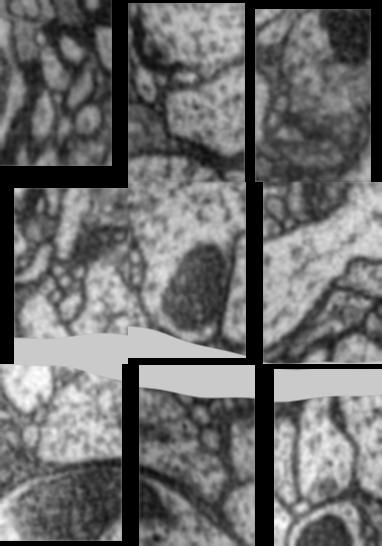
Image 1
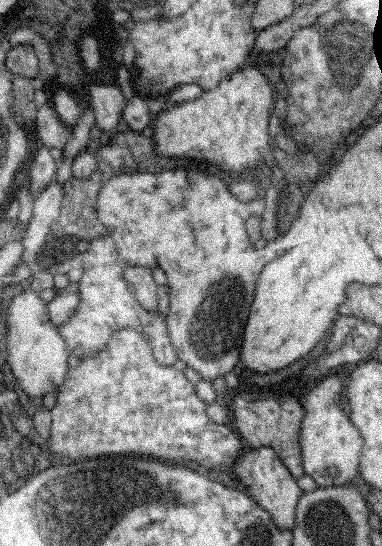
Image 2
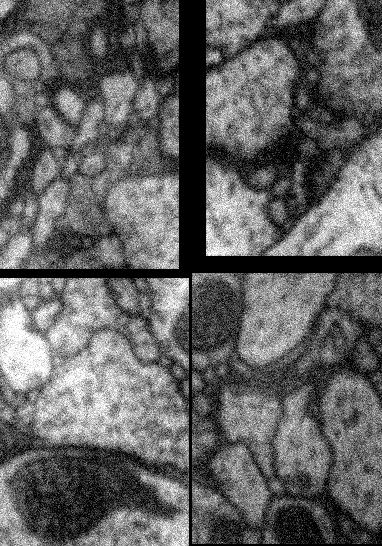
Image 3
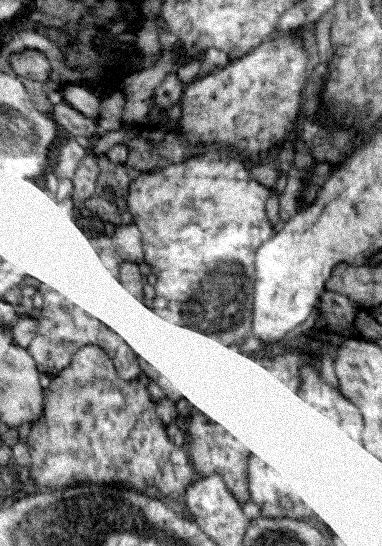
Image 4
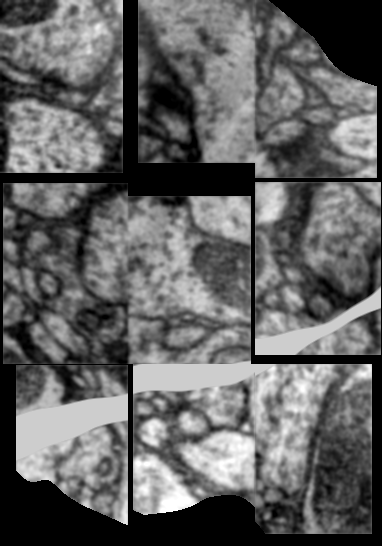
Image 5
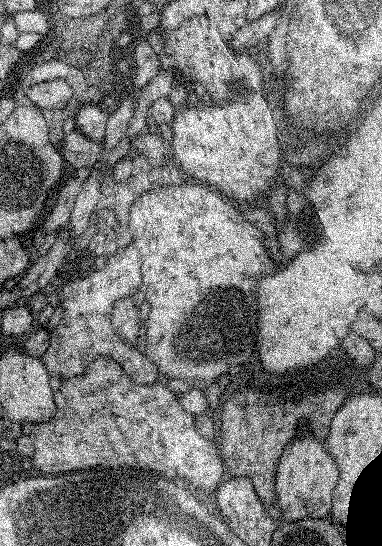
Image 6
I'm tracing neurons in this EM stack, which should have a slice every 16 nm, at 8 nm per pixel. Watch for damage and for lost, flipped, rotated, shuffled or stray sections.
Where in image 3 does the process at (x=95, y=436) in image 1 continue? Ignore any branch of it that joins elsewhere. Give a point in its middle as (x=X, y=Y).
(x=103, y=398)

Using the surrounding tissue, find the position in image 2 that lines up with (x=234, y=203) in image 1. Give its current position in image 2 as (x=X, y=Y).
(x=235, y=231)

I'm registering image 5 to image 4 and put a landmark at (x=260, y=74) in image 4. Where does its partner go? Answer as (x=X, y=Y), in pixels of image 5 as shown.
(x=28, y=133)

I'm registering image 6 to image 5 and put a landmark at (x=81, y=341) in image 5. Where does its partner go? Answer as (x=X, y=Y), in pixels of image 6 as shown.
(x=82, y=227)

